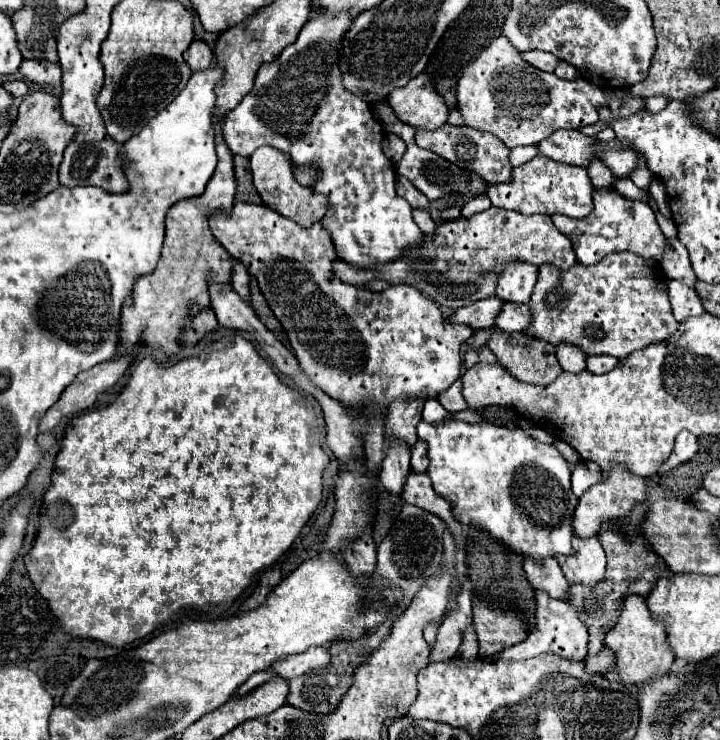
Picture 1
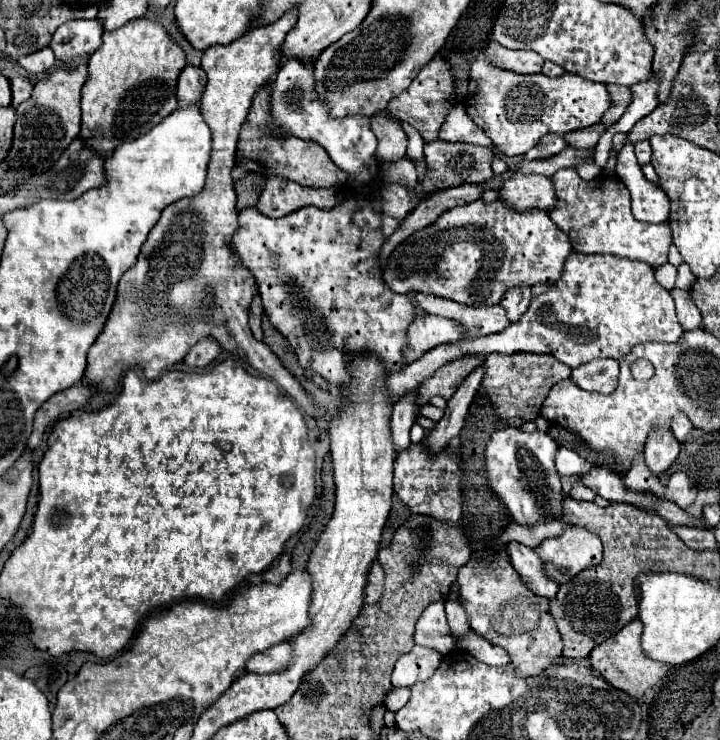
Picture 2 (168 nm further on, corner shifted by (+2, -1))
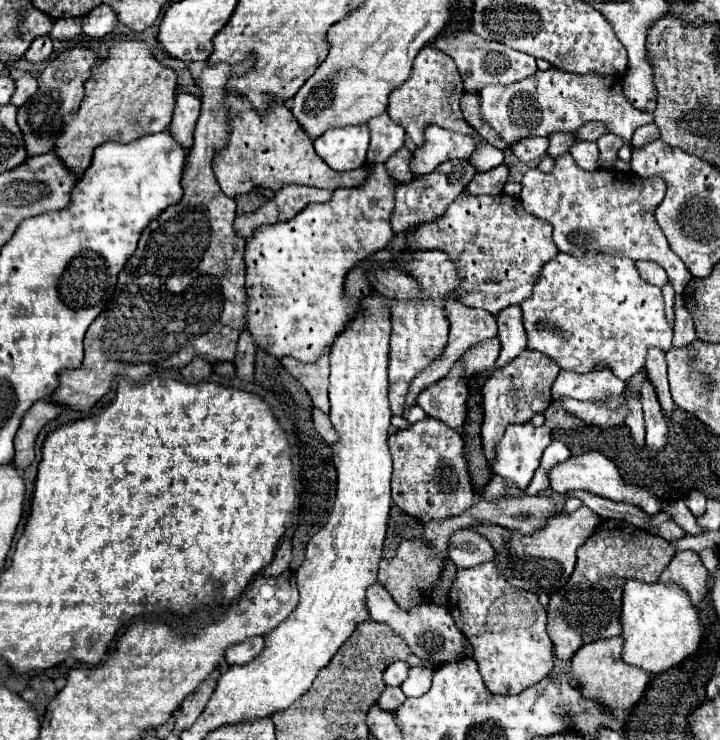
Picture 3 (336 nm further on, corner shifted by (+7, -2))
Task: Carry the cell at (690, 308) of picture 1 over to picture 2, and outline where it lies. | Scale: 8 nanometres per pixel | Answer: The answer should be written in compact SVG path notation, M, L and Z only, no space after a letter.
M672 289L670 291L674 303L676 303L676 313L678 313L678 321L682 325L684 331L688 329L696 329L702 325L702 315L698 311L698 307L694 305L692 297L688 291L680 291L680 289Z

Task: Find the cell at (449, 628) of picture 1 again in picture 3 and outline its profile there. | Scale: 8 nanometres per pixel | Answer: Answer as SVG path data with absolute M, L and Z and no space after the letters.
M393 662L391 666L387 666L383 680L387 682L387 686L399 686L409 674L409 666L405 662Z

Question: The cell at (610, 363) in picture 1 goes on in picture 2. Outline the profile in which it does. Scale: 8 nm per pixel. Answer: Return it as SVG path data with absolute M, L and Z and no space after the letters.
M594 359L590 363L584 363L572 369L570 377L584 391L612 393L618 383L618 361L616 359Z

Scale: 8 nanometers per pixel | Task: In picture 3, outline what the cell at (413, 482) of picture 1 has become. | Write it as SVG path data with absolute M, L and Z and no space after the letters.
M425 418L405 430L397 430L387 440L393 456L391 494L393 502L409 516L427 522L463 514L473 504L473 486L463 454L463 438L447 424Z

